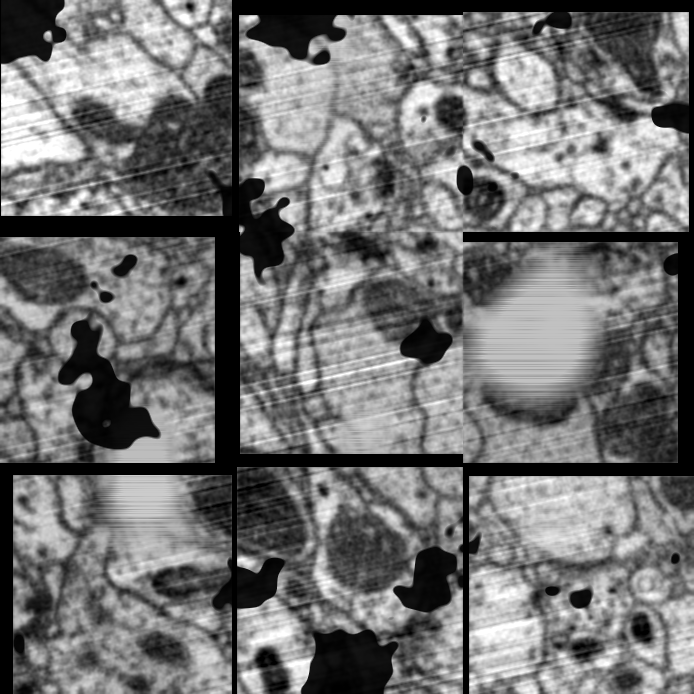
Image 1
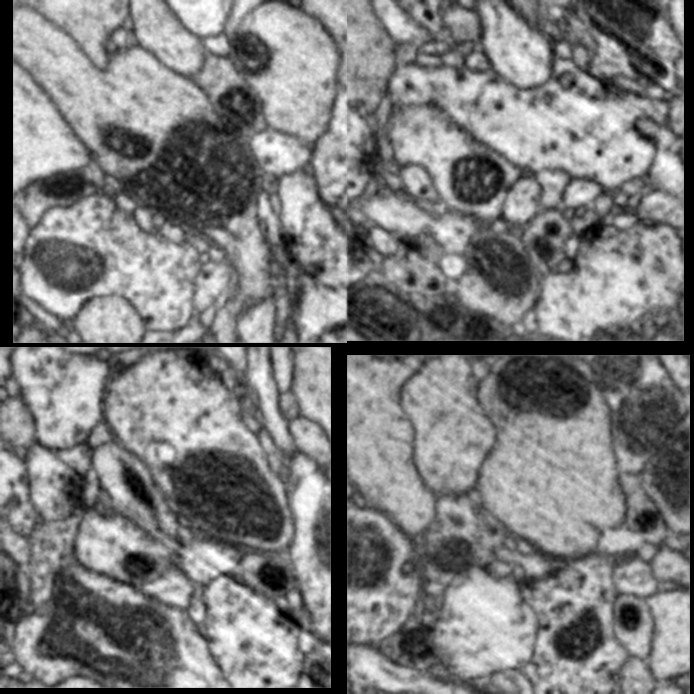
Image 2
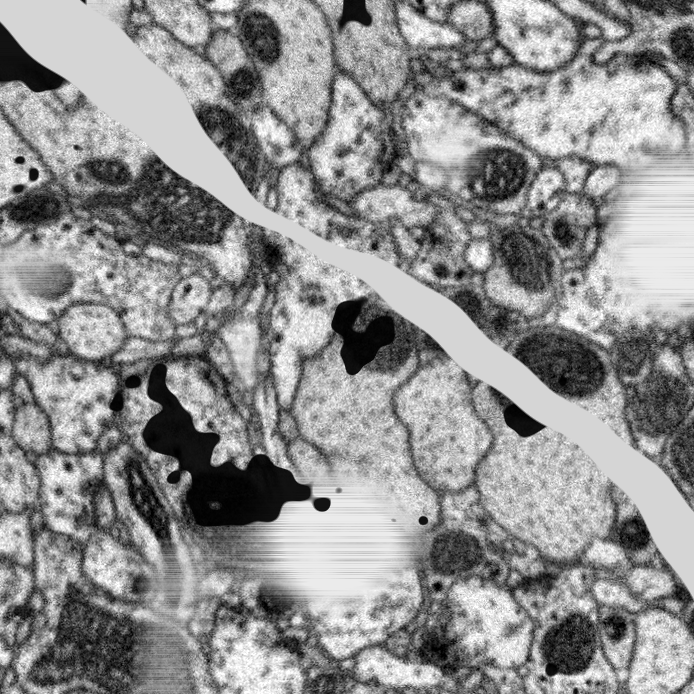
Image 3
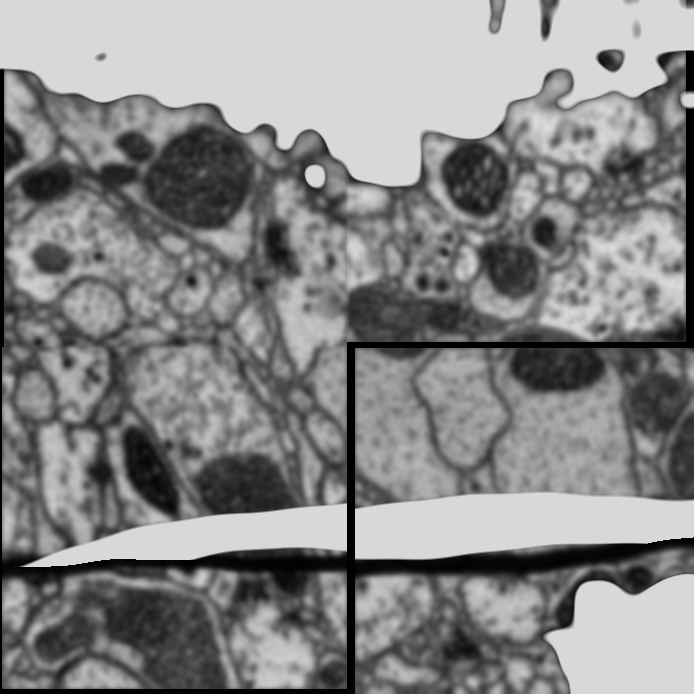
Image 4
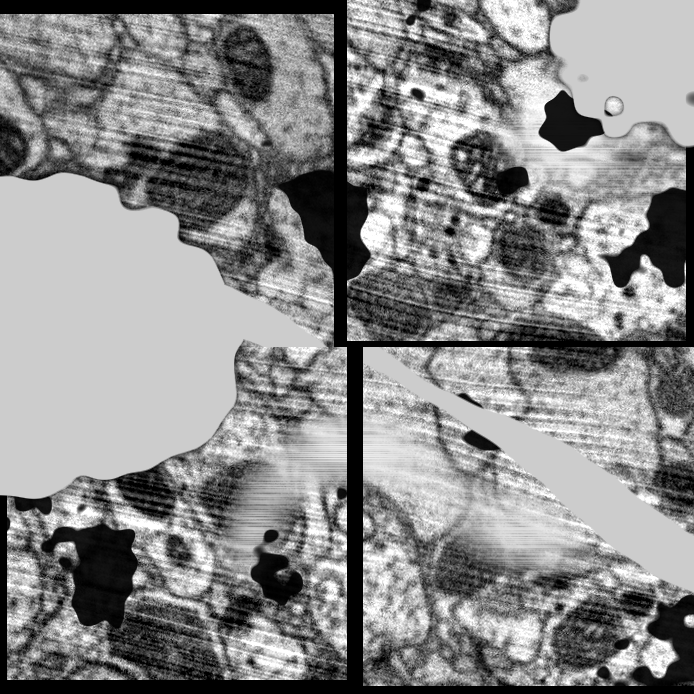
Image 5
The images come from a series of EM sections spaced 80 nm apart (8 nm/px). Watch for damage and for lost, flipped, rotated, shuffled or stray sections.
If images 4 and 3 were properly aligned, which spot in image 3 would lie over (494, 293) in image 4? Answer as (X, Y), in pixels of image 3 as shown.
(513, 283)

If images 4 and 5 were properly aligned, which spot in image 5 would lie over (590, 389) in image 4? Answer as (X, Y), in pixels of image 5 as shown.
(611, 375)

